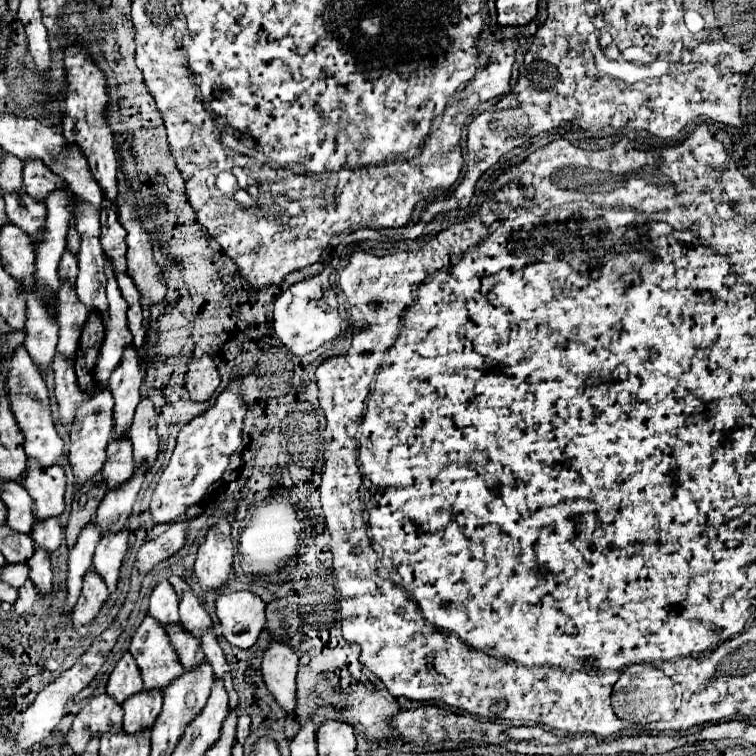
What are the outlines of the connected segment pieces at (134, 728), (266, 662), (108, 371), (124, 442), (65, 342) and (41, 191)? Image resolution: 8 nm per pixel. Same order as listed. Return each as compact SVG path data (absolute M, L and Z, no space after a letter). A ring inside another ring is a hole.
M154 689L150 693L142 691L128 701L124 701L124 729L126 733L140 733L146 729L152 729L160 709L162 709L162 697L160 691Z
M278 641L272 643L262 659L262 677L268 691L286 713L294 713L296 709L296 673L298 655Z
M106 261L106 275L108 275L106 293L108 293L108 305L110 305L110 319L108 319L108 325L106 325L108 327L106 329L106 341L100 347L96 373L94 373L94 379L98 383L108 381L108 377L112 375L112 369L116 369L116 365L120 365L124 349L128 345L132 345L132 335L130 335L128 325L126 325L128 305L118 291L118 283L114 279L112 265L108 261Z
M120 439L108 445L108 461L102 469L102 477L104 483L108 485L108 489L116 487L116 485L124 485L124 481L128 481L128 477L132 477L134 473L134 459L132 459L132 445L128 439Z
M66 281L58 289L58 325L60 325L60 339L58 351L66 357L76 359L76 345L80 343L80 329L88 319L88 309L76 297L74 287Z
M34 159L24 163L24 187L30 197L44 201L44 197L52 193L52 189L60 189L60 185L66 185L66 181L54 175L42 161Z

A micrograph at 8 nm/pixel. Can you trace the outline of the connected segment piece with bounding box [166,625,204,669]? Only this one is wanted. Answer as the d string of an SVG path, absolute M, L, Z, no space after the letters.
M180 625L166 627L166 633L168 633L170 643L176 649L178 659L182 661L184 669L194 669L196 665L200 665L200 661L204 661L204 653L202 653L200 641L194 639L190 633L186 633Z

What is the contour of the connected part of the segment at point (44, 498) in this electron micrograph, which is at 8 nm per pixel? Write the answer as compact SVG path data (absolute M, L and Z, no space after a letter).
M28 463L22 479L24 489L28 489L32 501L34 501L34 513L38 521L44 521L48 517L58 517L64 511L64 489L66 489L66 477L64 469L60 465L50 465L48 469L40 469L40 465Z

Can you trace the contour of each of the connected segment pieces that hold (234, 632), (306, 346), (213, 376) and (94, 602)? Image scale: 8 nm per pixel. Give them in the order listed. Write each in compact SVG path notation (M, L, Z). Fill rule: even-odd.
M250 591L222 593L216 599L216 615L226 641L240 649L256 645L258 635L266 625L264 601Z
M324 269L322 273L288 287L274 303L274 333L280 343L298 357L342 335L342 317L338 313L336 293L330 287L330 269Z
M208 355L190 361L186 373L186 389L192 401L208 401L218 385L220 385L220 375L216 371L214 361Z
M90 571L88 577L84 577L82 595L80 595L80 599L78 599L78 603L76 603L74 611L72 611L74 629L92 623L106 599L108 599L108 589L104 587L102 577L98 577L98 573Z

